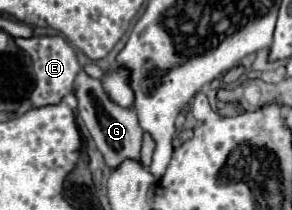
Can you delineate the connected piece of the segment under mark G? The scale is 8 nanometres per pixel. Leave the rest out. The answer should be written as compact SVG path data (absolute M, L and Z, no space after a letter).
M84 71L78 73L76 85L74 85L76 97L78 97L78 115L82 117L86 129L90 131L98 151L104 155L104 161L110 169L120 167L126 159L138 159L140 161L140 149L142 149L142 127L138 123L138 117L134 109L118 107L108 99L108 95L102 89L100 79L88 77Z

